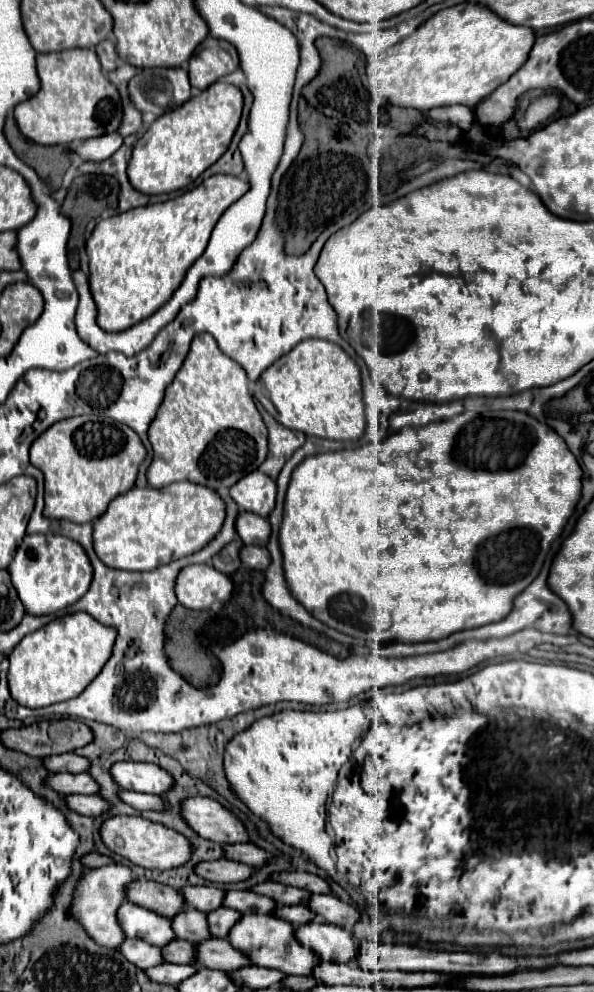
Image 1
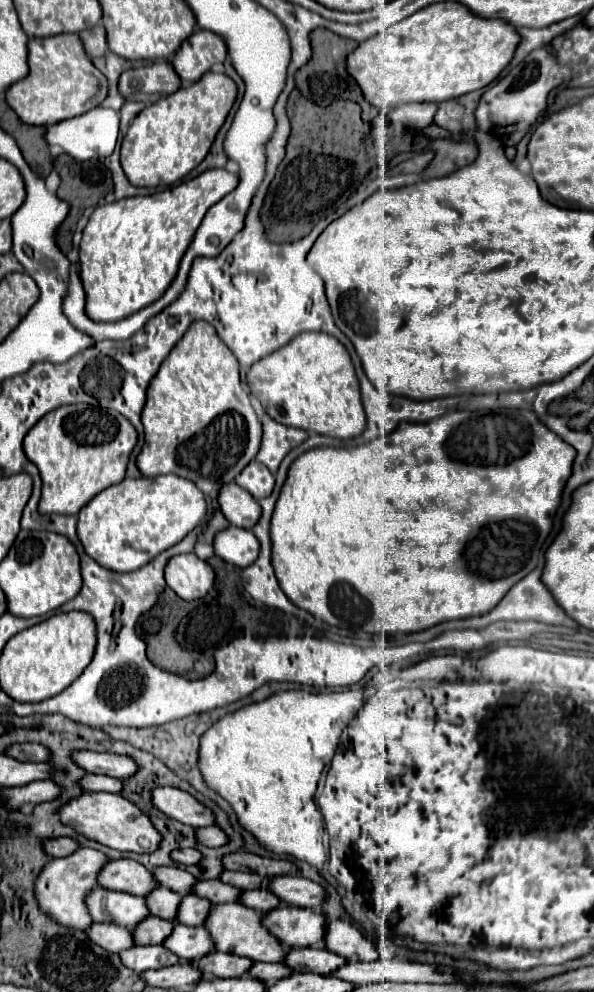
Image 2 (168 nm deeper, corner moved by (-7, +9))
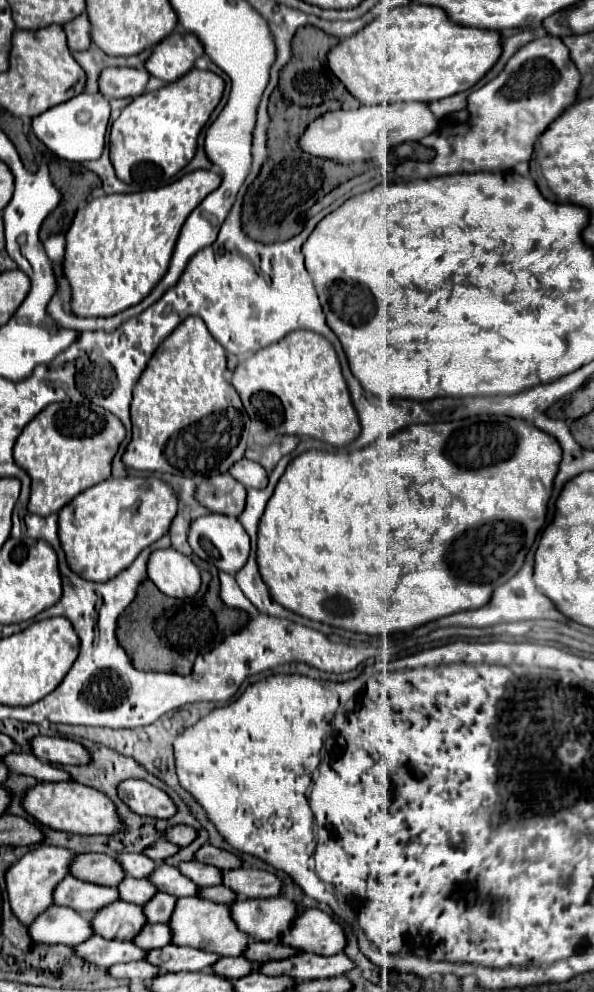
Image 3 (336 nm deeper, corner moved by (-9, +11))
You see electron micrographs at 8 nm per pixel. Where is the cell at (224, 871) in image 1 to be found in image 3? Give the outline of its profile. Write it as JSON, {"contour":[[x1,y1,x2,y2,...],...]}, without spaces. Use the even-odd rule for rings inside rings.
{"contour":[[158,840,158,842,154,842,152,846,148,846,142,854,146,854,150,860,154,860,154,862,162,862,164,858,168,858,168,856,172,856,172,854,176,854,178,852,178,846,176,844,172,844,172,842,166,842,166,840]]}

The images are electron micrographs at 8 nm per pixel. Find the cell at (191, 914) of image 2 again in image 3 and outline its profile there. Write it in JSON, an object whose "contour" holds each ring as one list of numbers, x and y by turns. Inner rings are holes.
{"contour":[[158,892,158,894,154,894,154,898,150,898,150,902,146,902,146,906,142,906,142,912,146,914,146,920,150,924,168,922,170,914,174,910,174,904,176,904,174,896]]}

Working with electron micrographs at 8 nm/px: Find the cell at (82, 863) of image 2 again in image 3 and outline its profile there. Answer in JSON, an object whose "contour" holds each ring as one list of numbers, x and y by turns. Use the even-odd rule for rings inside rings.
{"contour":[[38,844,32,846,18,862,14,862,6,870,6,890,10,898,10,908,14,910,14,916,22,924,30,924,40,912,44,912,48,906,52,906,52,892,56,884,68,876,68,866,74,858,74,852,60,848,60,846,48,846,48,844]]}

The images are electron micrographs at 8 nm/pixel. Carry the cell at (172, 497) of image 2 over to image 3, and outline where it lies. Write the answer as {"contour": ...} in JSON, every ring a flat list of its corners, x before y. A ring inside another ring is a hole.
{"contour":[[154,476,148,478,110,478,106,482,98,482,96,486,86,488,74,500,70,500,58,512,58,540,64,550,68,568,80,578,88,578,92,582,106,582,120,574,126,566,134,562,134,558,156,542,160,536,168,532,170,522,176,516,176,496,174,490,160,482]]}

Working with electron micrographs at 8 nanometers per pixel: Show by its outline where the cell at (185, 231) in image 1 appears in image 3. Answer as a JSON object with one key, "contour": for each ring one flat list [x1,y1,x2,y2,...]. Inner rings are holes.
{"contour":[[194,170,162,188,132,194,110,194,94,198,80,208,66,232,66,254,62,262,62,270,72,292,72,312,76,316,114,316,142,302,142,298,146,298,158,284,162,274,166,274,184,220,218,184,220,174,212,170]]}

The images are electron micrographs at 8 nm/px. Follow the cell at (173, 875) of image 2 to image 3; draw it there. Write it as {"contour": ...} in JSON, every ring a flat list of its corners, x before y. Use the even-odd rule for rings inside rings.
{"contour":[[118,854,116,860,122,866,124,874,132,878,146,878,156,868,156,862,144,854]]}

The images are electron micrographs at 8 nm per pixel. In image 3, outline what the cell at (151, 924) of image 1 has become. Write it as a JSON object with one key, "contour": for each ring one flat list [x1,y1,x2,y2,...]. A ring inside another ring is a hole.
{"contour":[[74,876,64,878,54,888,54,902,58,906,68,906,72,910,78,910,78,914,94,914,102,906,118,900,116,888,106,888,90,882,82,882]]}

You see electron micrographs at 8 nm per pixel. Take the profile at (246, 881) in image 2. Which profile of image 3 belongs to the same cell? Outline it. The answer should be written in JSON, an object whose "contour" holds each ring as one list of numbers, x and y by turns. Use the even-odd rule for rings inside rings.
{"contour":[[190,860,190,862,180,862,178,870,182,874,186,874,186,878,190,878,196,886,216,886,220,884,220,870,214,866,206,866,202,862]]}

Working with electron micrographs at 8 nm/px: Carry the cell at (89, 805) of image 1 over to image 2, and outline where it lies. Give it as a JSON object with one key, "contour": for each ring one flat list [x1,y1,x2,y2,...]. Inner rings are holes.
{"contour":[[44,780,44,782,26,784,20,788,6,788,6,792,2,794,8,800,10,808,20,808,22,804,40,804,40,802,56,800,62,794,62,786,52,780]]}

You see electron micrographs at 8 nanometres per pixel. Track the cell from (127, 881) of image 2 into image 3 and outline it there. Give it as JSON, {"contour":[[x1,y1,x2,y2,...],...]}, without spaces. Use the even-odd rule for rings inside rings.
{"contour":[[76,854,70,864,70,874,78,880,100,886,118,886,124,878,116,858,108,854]]}

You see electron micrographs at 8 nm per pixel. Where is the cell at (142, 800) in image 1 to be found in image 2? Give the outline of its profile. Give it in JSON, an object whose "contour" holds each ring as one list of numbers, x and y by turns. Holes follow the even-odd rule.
{"contour":[[88,774,82,782,84,790,90,792,112,792,120,794,120,788,124,788,124,782,118,778,108,778,108,776,98,776,98,774]]}

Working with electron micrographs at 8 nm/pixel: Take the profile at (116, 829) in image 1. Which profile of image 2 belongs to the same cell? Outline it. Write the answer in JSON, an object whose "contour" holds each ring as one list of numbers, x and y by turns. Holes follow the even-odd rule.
{"contour":[[86,792,80,798,68,802,60,808,60,818,64,824,72,826,76,832,84,834,90,840,96,840,104,846,122,850,122,852,138,852,138,854,152,854,160,848,164,836,156,830,152,820,136,808,136,804,124,800,120,794,106,794,106,792]]}

